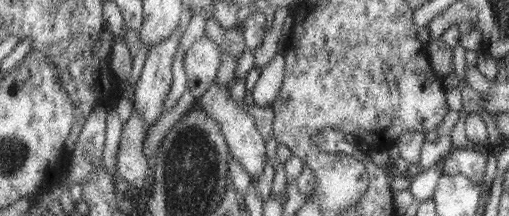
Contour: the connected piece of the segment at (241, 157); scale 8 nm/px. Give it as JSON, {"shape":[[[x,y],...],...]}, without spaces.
{"shape":[[[219,82],[213,84],[211,88],[201,97],[201,106],[205,112],[212,118],[215,118],[222,126],[222,132],[228,140],[230,154],[237,158],[243,168],[248,170],[252,179],[259,180],[263,175],[263,170],[267,166],[267,144],[263,133],[259,131],[252,114],[249,112],[247,106],[239,106],[239,102],[231,96],[232,90],[227,89],[226,85],[221,85]]]}

